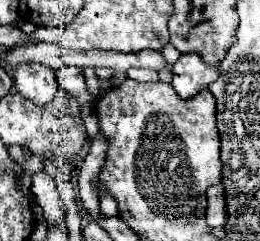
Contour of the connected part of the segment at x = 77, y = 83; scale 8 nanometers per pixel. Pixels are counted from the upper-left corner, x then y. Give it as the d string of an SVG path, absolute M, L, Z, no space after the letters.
M61 67L61 69L57 69L57 83L77 103L89 103L89 93L87 93L87 87L85 87L85 77L83 77L79 67Z

